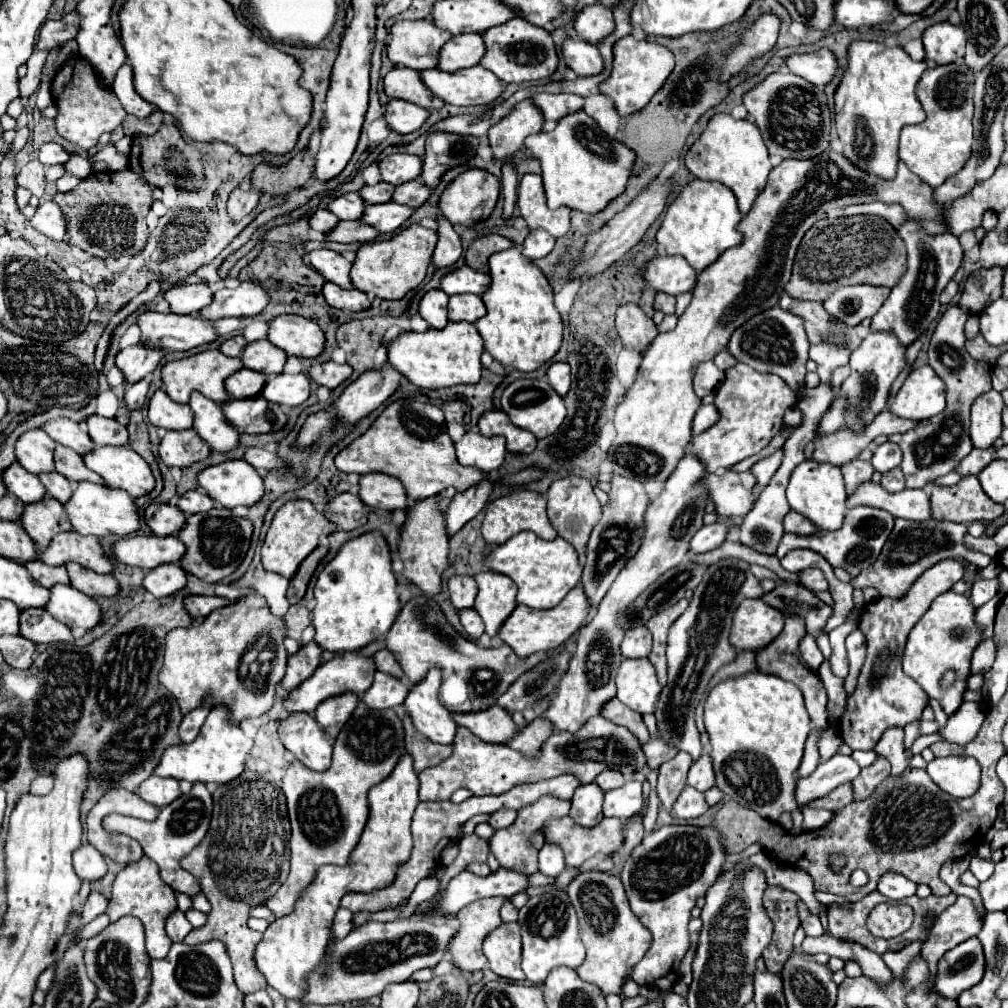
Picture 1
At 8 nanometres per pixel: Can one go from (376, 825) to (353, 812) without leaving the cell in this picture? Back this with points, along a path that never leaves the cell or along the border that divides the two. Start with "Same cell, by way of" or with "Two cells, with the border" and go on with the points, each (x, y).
Two cells, with the border (339, 867), (348, 864), (350, 855), (357, 847), (367, 823), (369, 817), (368, 791), (373, 786), (385, 781), (385, 778), (392, 772)

